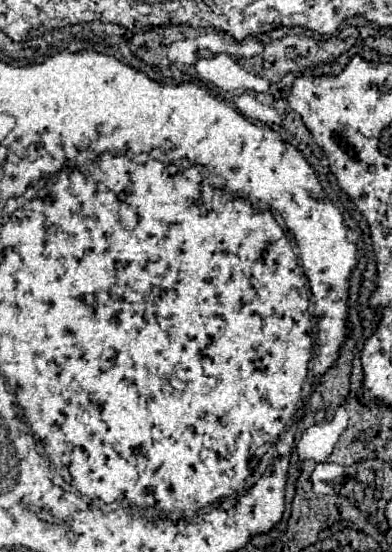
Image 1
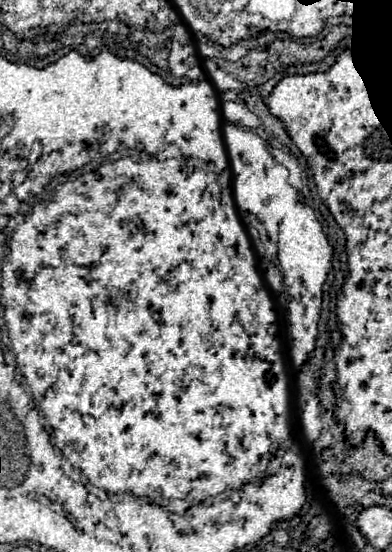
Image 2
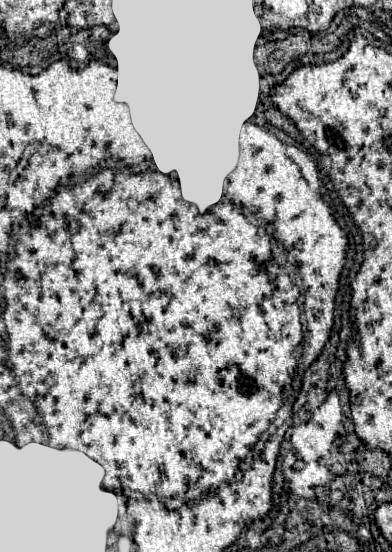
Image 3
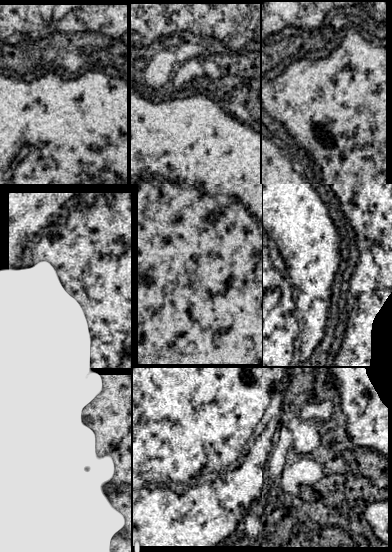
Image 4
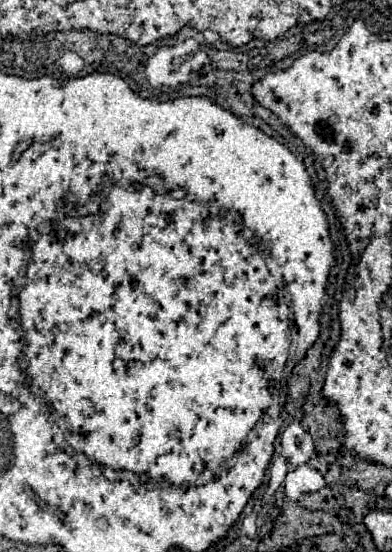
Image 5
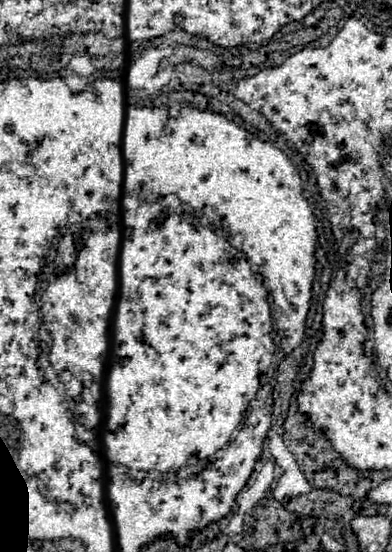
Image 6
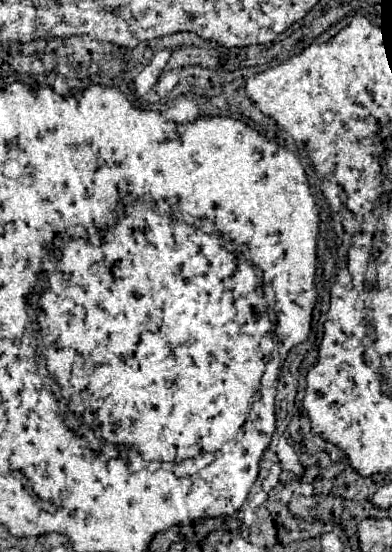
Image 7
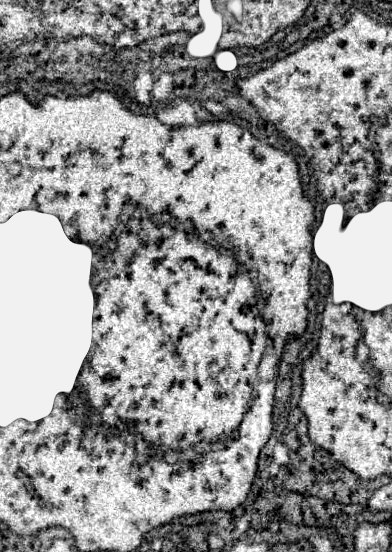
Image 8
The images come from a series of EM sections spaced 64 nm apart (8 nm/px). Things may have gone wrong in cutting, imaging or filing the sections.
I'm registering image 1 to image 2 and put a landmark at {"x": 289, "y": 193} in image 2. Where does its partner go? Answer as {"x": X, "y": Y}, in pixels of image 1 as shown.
{"x": 304, "y": 188}

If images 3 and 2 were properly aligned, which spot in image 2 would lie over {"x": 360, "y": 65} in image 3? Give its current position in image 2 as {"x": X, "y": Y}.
{"x": 347, "y": 70}

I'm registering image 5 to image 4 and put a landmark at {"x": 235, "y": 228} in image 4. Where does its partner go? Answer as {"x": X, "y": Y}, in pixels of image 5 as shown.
{"x": 228, "y": 232}

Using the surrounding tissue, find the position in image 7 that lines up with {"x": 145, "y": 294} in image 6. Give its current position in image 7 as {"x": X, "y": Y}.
{"x": 160, "y": 293}

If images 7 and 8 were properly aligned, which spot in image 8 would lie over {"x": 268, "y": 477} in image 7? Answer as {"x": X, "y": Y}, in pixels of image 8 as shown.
{"x": 268, "y": 477}

